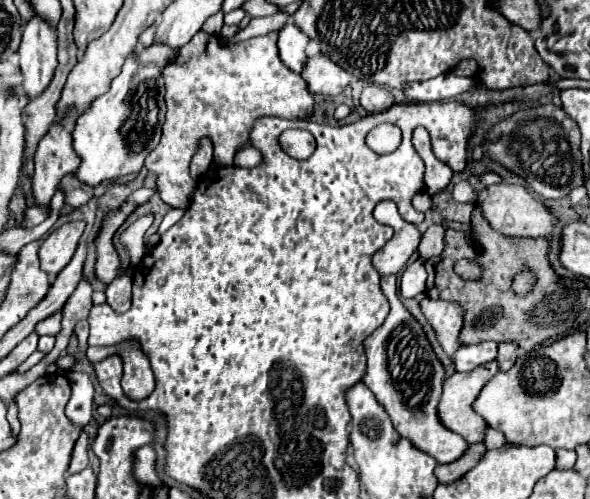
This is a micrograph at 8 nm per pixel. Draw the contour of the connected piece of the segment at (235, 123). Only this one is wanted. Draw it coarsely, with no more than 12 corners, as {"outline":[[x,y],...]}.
{"outline":[[198,31],[164,67],[166,123],[146,157],[186,209],[200,139],[232,165],[260,117],[300,119],[312,93],[278,33],[224,45]]}

